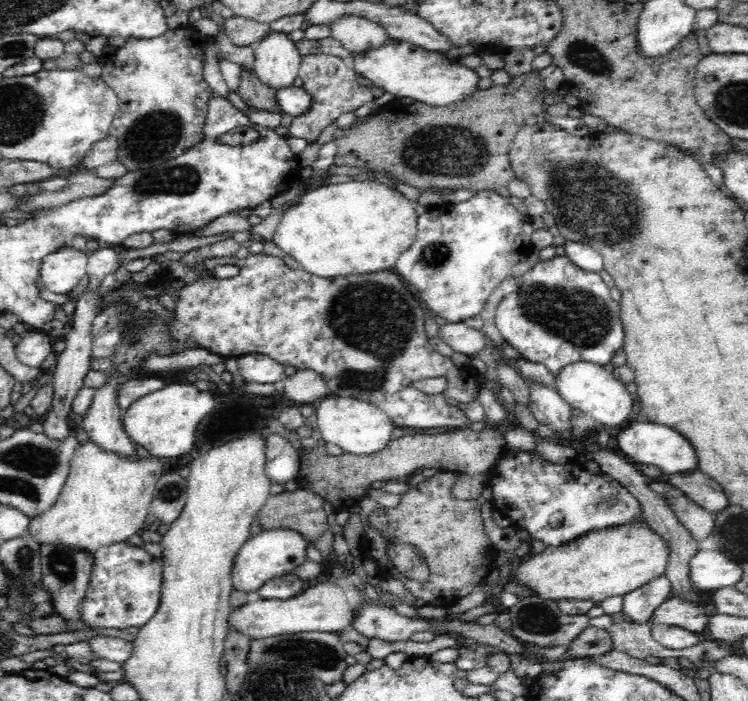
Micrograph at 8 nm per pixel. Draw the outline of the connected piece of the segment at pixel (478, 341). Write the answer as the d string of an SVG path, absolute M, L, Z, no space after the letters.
M446 323L439 326L438 335L454 351L464 353L468 356L477 353L485 346L489 346L489 340L484 333L480 333L465 323Z

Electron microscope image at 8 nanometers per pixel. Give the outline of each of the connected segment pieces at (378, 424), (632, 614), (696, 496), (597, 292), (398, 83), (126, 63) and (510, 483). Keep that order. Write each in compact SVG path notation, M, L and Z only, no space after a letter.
M330 395L316 402L315 407L316 426L321 432L322 442L332 442L340 446L344 453L374 454L380 452L392 438L392 430L395 426L390 417L376 405L362 399Z
M666 574L658 575L636 590L623 594L622 615L632 623L647 623L654 610L672 597L672 587Z
M701 470L684 474L666 475L668 483L677 486L690 501L708 513L716 514L729 506L728 498L722 486L703 474Z
M563 255L555 256L550 260L540 260L529 272L516 278L516 281L517 290L507 294L497 305L495 310L495 324L502 338L504 338L504 342L516 348L521 358L529 360L530 362L543 364L554 377L560 370L562 370L562 367L568 366L570 363L574 362L584 361L594 363L598 366L604 366L612 360L614 353L622 348L623 326L622 319L620 318L621 308L619 302L612 299L612 296L610 295L610 287L606 286L606 283L602 280L599 273L580 270L578 269L578 266L575 266L574 263L570 261L570 258Z
M392 39L362 52L349 55L347 60L350 67L359 76L372 81L372 85L383 88L402 100L408 96L410 100L424 102L428 106L450 106L466 95L478 91L478 74L476 70L459 64L457 60L450 60L444 53L424 50L413 43Z
M186 24L152 39L132 39L102 63L101 79L116 93L119 108L109 135L119 144L118 160L128 171L144 170L172 160L204 141L204 122L212 88L204 81L205 44L209 38Z
M509 445L502 447L495 462L492 463L488 477L487 486L493 493L490 502L494 504L494 509L500 515L506 516L514 530L526 530L532 540L542 541L546 547L567 544L592 530L617 529L622 525L645 522L645 512L642 504L638 503L637 496L634 496L625 484L618 483L616 479L612 480L614 476L588 474L582 468L572 468L570 472L560 474L560 464L550 464L550 462L544 464L544 460L536 452L530 452L530 462L528 462L528 452L516 450Z

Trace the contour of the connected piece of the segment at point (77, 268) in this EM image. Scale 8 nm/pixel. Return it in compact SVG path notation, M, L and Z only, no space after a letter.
M65 246L43 258L40 281L44 288L56 294L66 294L87 276L89 253Z

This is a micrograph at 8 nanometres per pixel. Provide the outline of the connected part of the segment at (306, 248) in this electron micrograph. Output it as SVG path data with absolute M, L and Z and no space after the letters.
M349 181L317 184L302 193L300 202L286 207L271 241L288 256L292 256L301 269L320 278L334 278L338 274L370 274L374 270L390 270L396 260L410 248L417 235L418 214L414 202L397 190L386 188L382 182Z

